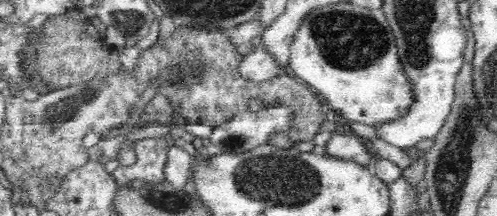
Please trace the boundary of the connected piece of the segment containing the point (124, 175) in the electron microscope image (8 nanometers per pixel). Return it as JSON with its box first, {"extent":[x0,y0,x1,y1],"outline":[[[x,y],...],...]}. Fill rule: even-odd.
{"extent":[111,138,169,186],"outline":[[[165,138],[145,139],[128,142],[128,150],[134,154],[135,162],[129,166],[119,166],[111,174],[117,184],[131,186],[134,180],[140,179],[144,183],[158,183],[164,181],[164,168],[169,144]]]}

